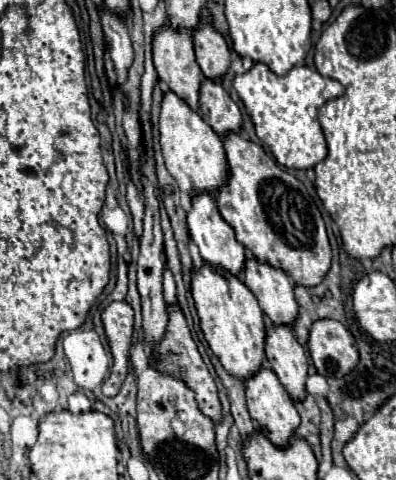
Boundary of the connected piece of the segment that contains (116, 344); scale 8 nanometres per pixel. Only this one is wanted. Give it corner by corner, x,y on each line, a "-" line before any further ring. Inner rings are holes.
126,301
110,303
102,313
102,323
114,355
110,377
102,385
102,393
112,397
118,393
124,377
128,375
128,353
130,337
134,331
134,311

